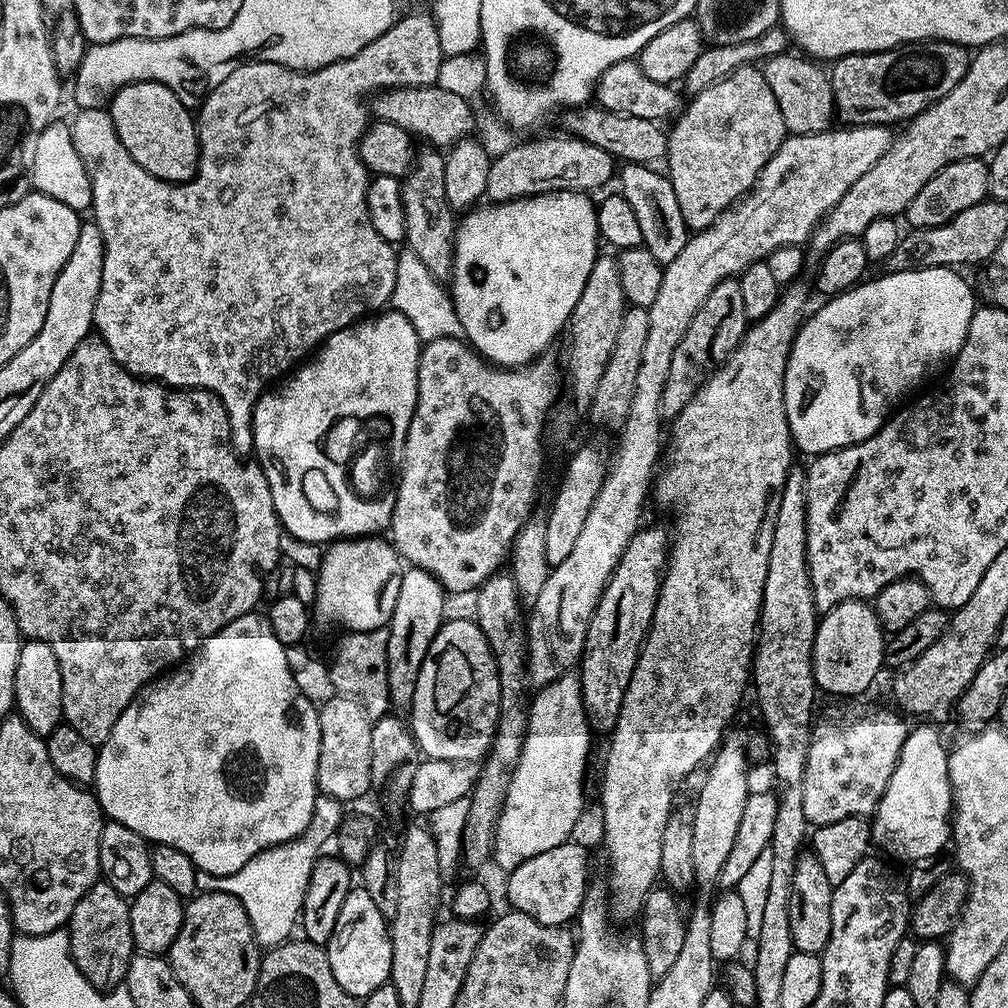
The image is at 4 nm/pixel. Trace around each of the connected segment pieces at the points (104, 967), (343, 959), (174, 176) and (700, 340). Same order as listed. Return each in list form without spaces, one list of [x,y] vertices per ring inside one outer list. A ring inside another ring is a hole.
[[[103,882],[97,884],[74,906],[72,919],[66,931],[72,947],[72,960],[78,970],[98,990],[109,990],[123,981],[128,974],[128,963],[134,955],[132,931],[130,930],[130,904],[114,886]]]
[[[353,887],[342,902],[338,926],[334,926],[334,934],[328,939],[326,951],[334,982],[338,982],[338,986],[342,986],[346,994],[365,998],[383,984],[389,983],[392,974],[390,924],[364,887]]]
[[[134,82],[113,92],[110,103],[112,105],[107,105],[106,111],[112,117],[118,138],[122,146],[126,146],[129,161],[135,167],[171,184],[184,184],[195,176],[200,161],[200,139],[196,133],[196,121],[193,113],[178,98],[178,94],[170,90],[170,86],[162,86],[162,82]]]
[[[733,278],[718,282],[710,294],[706,294],[706,302],[698,306],[698,314],[690,322],[686,334],[682,334],[682,342],[674,350],[674,358],[670,362],[670,374],[666,374],[666,388],[662,390],[661,417],[671,422],[676,415],[696,397],[696,392],[708,380],[708,377],[727,360],[735,350],[749,326],[746,318],[746,306],[742,306],[742,290],[739,279]]]

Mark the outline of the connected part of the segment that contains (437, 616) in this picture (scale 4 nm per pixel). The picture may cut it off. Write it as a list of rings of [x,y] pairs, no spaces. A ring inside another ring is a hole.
[[[414,567],[405,571],[402,586],[398,586],[398,602],[394,602],[394,614],[387,627],[388,699],[393,709],[407,709],[412,703],[414,690],[418,690],[418,670],[422,670],[432,640],[446,620],[444,599],[444,587],[429,572]]]

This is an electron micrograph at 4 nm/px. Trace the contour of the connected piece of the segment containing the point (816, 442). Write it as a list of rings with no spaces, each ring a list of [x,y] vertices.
[[[914,268],[911,272],[885,271],[884,276],[878,277],[877,280],[865,279],[850,291],[840,292],[837,296],[825,299],[823,301],[824,305],[813,316],[811,313],[805,319],[796,333],[792,347],[788,349],[788,365],[784,375],[786,418],[792,431],[793,445],[801,453],[807,454],[812,448],[818,449],[820,453],[836,452],[840,448],[845,448],[870,438],[884,425],[885,420],[893,415],[894,409],[901,403],[899,400],[903,396],[909,395],[908,397],[911,397],[913,395],[911,392],[927,376],[932,376],[935,372],[940,371],[940,373],[943,373],[951,365],[966,342],[966,334],[970,330],[970,318],[976,313],[978,307],[978,301],[972,297],[971,286],[958,273],[959,271],[950,268]]]

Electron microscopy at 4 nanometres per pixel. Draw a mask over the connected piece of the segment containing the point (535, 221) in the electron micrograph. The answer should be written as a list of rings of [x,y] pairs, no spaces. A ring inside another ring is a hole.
[[[547,192],[541,196],[526,196],[522,200],[506,200],[503,202],[488,202],[477,206],[467,213],[457,223],[456,245],[454,246],[454,266],[450,277],[450,295],[452,305],[456,308],[458,318],[464,327],[464,336],[481,356],[490,364],[501,368],[515,370],[532,363],[533,360],[549,351],[552,339],[565,331],[566,325],[572,318],[574,306],[578,306],[578,298],[582,298],[582,286],[586,286],[586,278],[590,278],[590,266],[594,266],[598,255],[596,242],[598,233],[596,226],[597,205],[593,197],[583,192]]]

